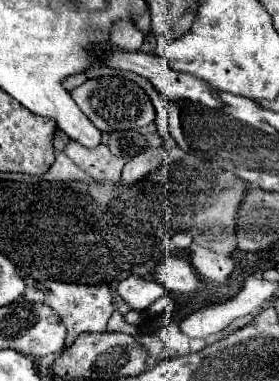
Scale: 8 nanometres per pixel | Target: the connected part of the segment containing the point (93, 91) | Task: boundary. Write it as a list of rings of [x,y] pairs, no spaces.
[[[103,76],[97,80],[87,80],[85,84],[71,90],[71,98],[81,108],[81,112],[103,132],[141,128],[155,120],[155,106],[151,104],[145,90],[139,84],[119,76]]]

